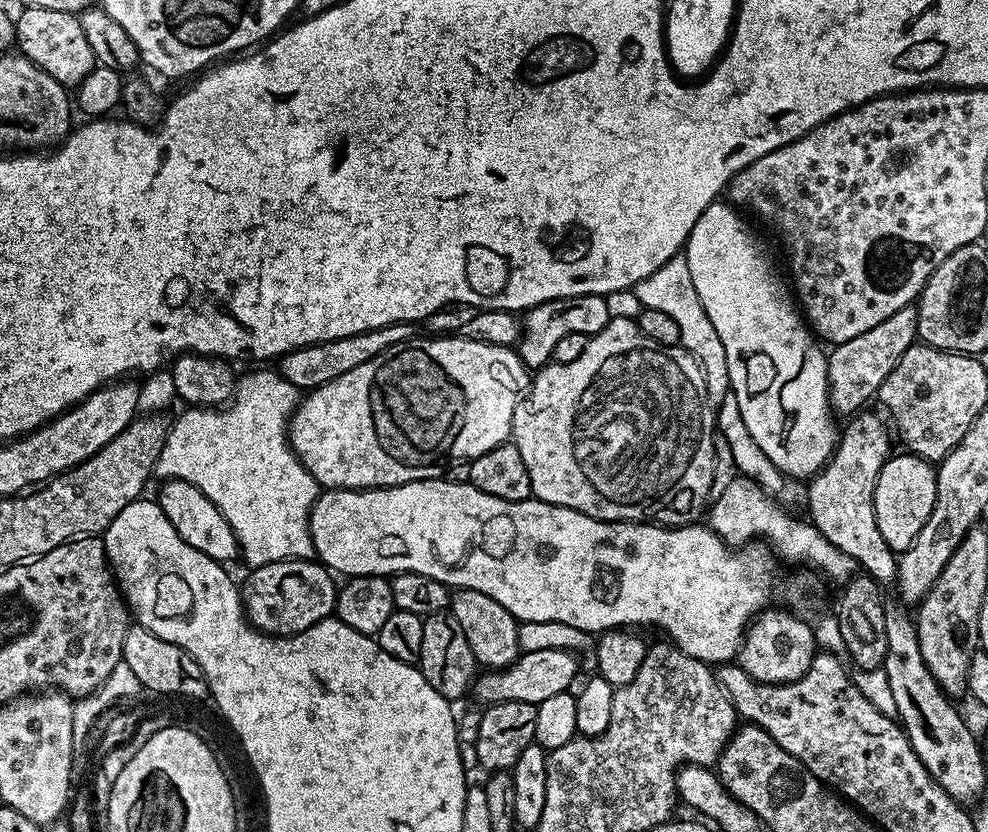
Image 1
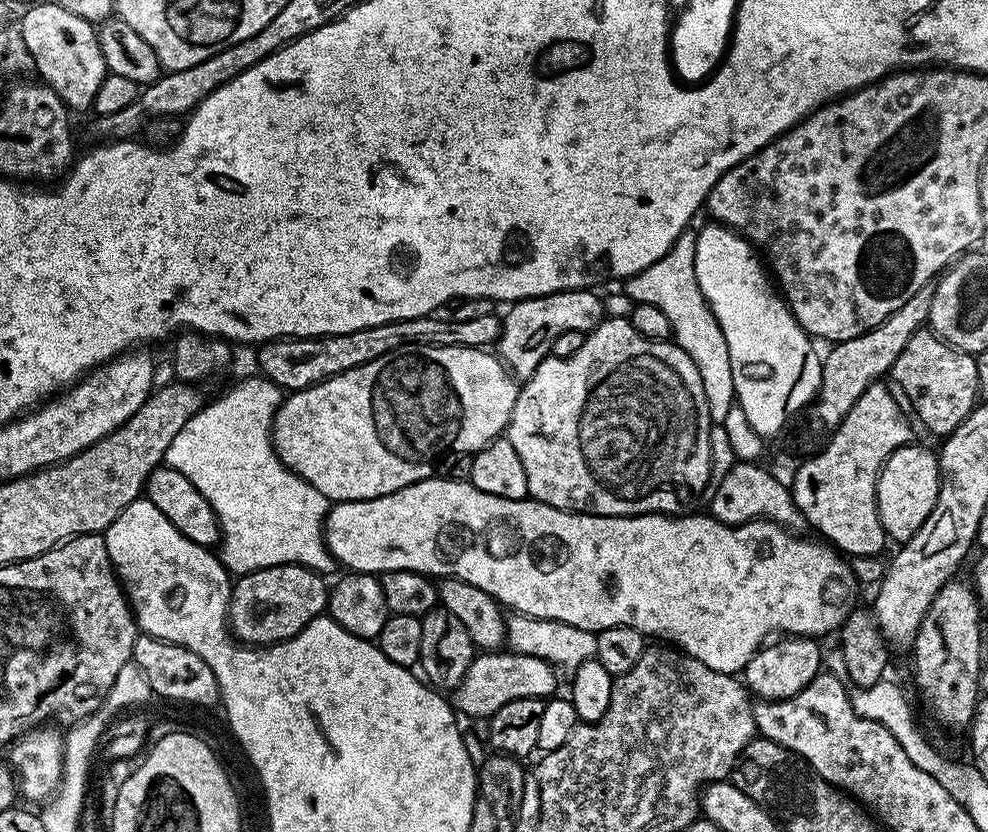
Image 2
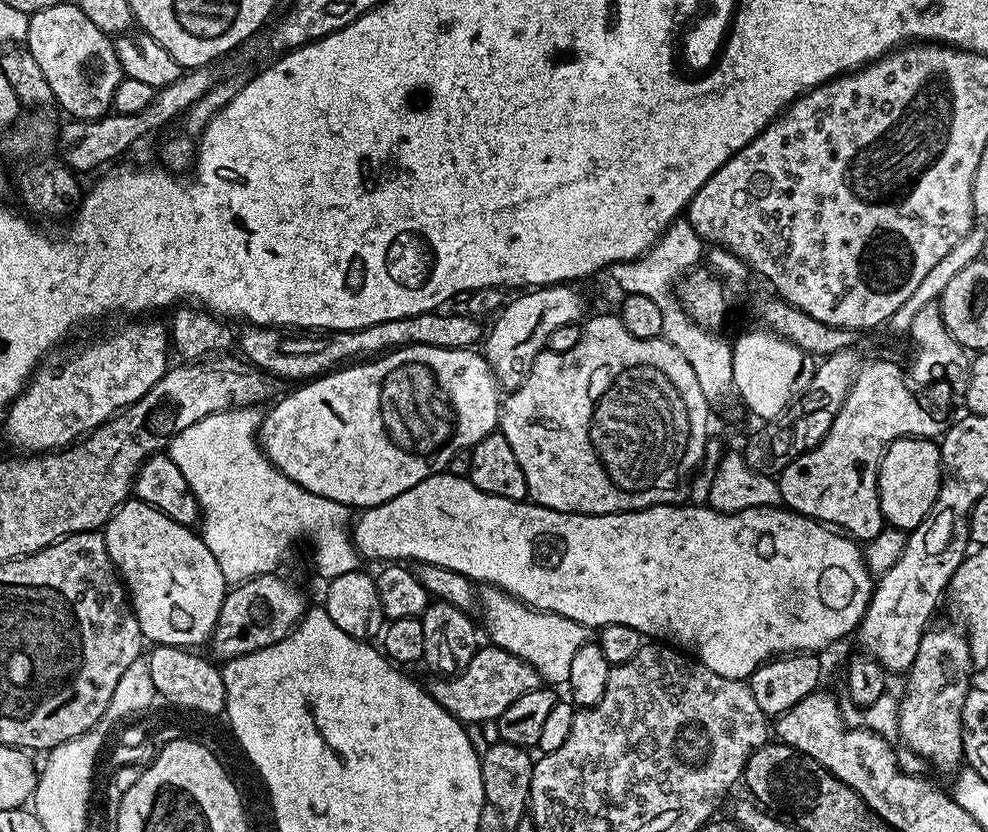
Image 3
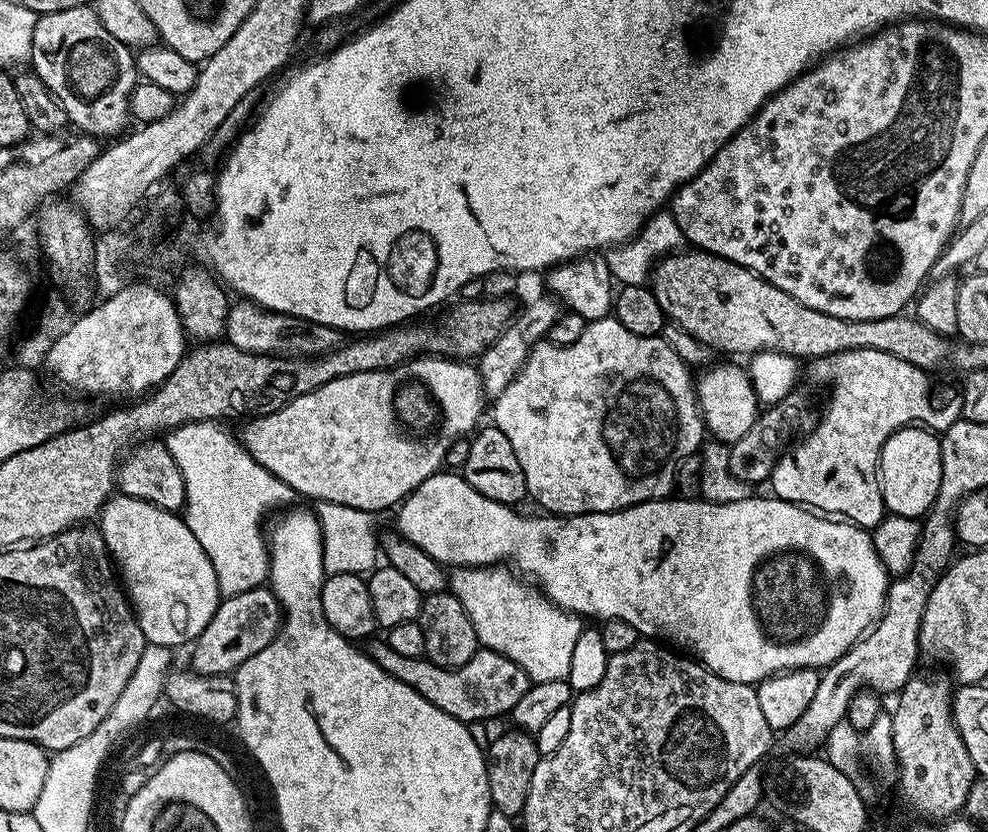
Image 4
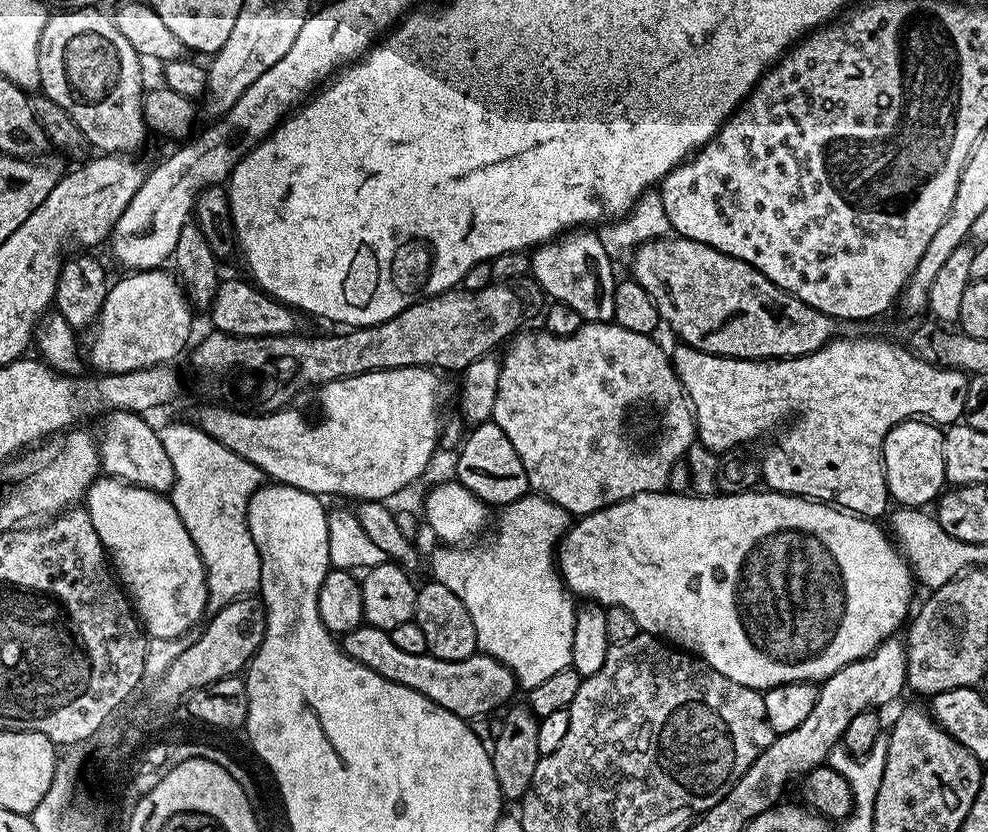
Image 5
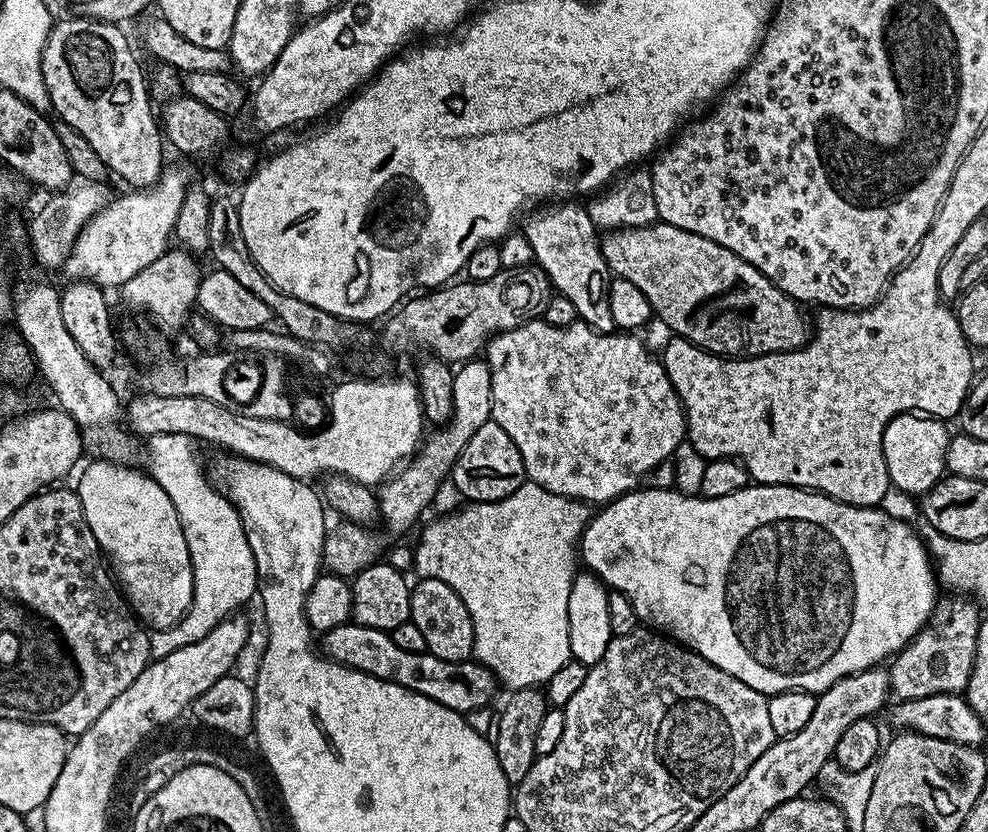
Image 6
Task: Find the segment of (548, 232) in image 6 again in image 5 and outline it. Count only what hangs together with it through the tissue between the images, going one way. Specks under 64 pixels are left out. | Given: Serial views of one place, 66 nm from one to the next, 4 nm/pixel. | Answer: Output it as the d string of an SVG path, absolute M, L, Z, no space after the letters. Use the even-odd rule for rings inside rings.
M569 230L549 240L547 244L539 245L531 253L530 276L540 283L540 288L544 292L552 295L551 299L557 304L571 306L573 310L578 310L578 314L585 322L594 324L610 324L614 321L614 290L618 283L618 275L612 269L613 257L608 255L606 246L602 246L599 235L592 230Z

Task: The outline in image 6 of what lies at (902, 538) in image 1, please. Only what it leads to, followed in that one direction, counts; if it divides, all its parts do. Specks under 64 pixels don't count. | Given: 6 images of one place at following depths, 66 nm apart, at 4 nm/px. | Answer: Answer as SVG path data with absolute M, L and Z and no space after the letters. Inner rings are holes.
M902 412L886 426L882 438L882 450L886 458L886 470L893 489L919 498L929 492L945 475L948 463L950 431L943 419L927 414Z

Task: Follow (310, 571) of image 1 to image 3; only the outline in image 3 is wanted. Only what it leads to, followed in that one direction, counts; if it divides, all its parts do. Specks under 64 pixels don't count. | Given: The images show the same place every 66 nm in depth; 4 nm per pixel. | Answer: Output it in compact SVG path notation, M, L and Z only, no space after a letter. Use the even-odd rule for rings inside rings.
M280 574L255 576L227 589L218 614L216 629L212 631L211 655L221 661L233 660L242 654L262 650L292 633L306 611L304 596Z

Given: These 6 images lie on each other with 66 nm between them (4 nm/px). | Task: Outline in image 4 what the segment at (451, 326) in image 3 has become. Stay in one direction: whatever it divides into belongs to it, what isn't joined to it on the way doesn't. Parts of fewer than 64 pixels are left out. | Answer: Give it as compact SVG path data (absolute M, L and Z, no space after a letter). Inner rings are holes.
M243 298L237 299L229 307L228 317L224 322L224 336L227 343L238 346L238 350L263 356L320 356L342 343L342 332L339 328L303 320L290 314L271 312L269 308L263 308L252 300Z

